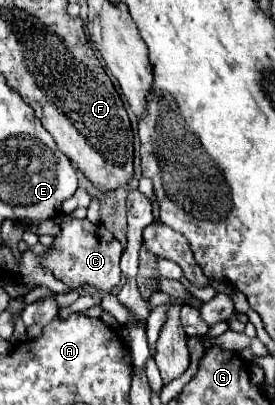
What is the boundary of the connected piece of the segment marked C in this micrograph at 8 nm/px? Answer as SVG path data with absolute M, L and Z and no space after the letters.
M70 219L62 223L62 229L54 237L54 243L48 247L46 253L40 255L40 263L70 289L80 289L82 285L90 285L104 293L110 293L116 289L122 277L118 265L121 256L120 241L106 227L98 223L90 223L88 219Z

